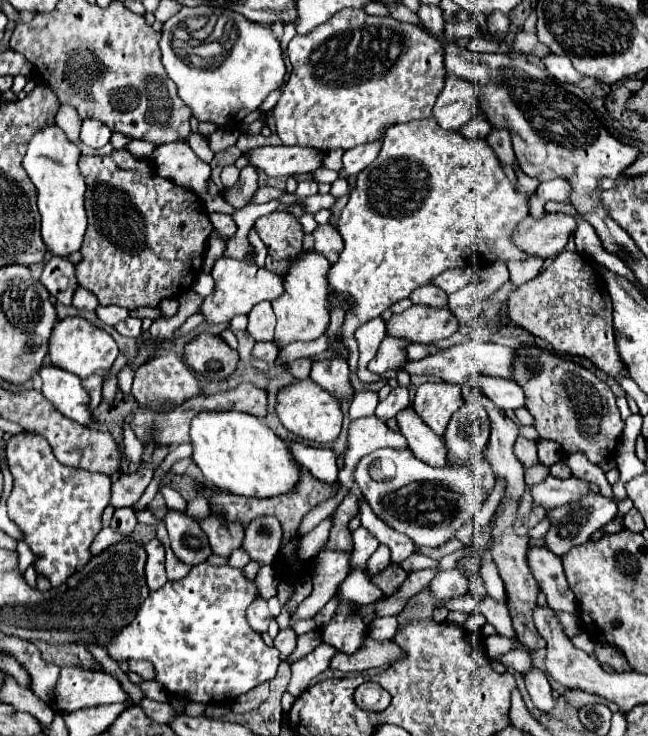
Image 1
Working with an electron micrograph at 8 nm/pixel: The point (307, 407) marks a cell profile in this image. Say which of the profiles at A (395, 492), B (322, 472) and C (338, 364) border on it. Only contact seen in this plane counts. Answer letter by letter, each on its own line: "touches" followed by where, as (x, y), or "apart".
A: apart
B: touches (312, 443)
C: touches (326, 390)

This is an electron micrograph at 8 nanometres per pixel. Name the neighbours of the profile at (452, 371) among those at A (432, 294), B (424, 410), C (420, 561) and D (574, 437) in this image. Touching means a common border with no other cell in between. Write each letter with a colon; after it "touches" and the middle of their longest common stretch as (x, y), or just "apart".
A: apart
B: touches (449, 383)
C: apart
D: touches (511, 364)

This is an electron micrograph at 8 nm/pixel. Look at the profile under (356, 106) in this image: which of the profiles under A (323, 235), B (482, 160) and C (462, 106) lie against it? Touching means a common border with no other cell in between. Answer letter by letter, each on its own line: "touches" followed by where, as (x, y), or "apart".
A: apart
B: touches (406, 121)
C: touches (438, 95)

